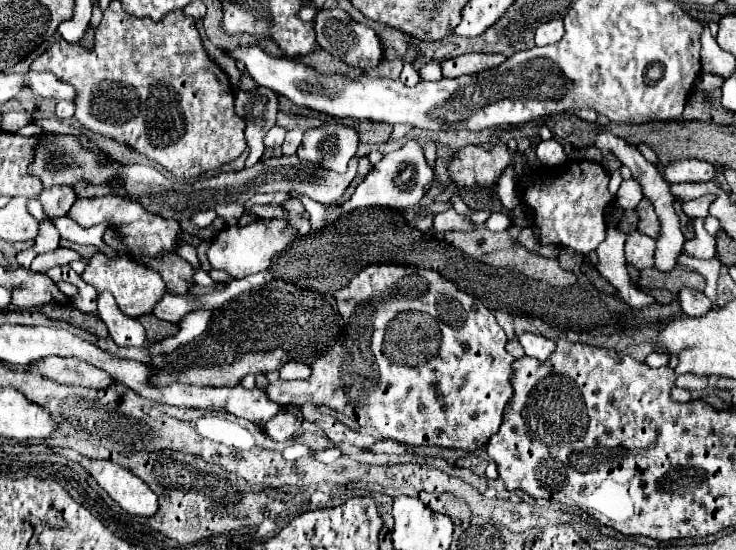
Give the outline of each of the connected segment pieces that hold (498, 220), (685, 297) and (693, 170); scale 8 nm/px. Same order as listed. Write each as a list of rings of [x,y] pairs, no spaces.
[[[494,211],[494,213],[490,213],[490,217],[486,219],[484,227],[488,227],[490,231],[506,231],[508,223],[510,223],[508,215],[504,215],[504,213],[498,213],[498,211]]]
[[[688,287],[680,291],[680,305],[688,317],[702,317],[712,309],[712,301],[706,297],[704,291],[688,289]]]
[[[682,159],[664,167],[664,179],[668,183],[704,183],[716,173],[716,165],[704,159]]]

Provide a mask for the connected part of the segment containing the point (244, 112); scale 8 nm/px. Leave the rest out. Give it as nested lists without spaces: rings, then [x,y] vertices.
[[[262,85],[252,91],[238,91],[236,113],[246,119],[246,143],[250,149],[246,157],[246,167],[252,167],[256,161],[260,161],[264,153],[264,135],[276,125],[278,95]]]

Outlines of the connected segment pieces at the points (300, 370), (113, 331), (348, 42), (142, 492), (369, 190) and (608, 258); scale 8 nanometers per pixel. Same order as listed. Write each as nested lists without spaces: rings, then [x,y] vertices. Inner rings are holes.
[[[288,361],[280,369],[280,379],[306,379],[310,377],[310,365],[304,365],[300,361]]]
[[[102,292],[97,298],[100,319],[108,325],[110,337],[120,347],[142,347],[146,341],[146,331],[138,319],[128,317],[120,311],[110,292]]]
[[[320,9],[318,11],[318,15],[316,15],[316,39],[318,39],[318,45],[322,49],[332,49],[332,55],[344,59],[348,65],[356,65],[356,67],[370,71],[372,67],[376,67],[382,61],[382,43],[380,43],[378,35],[370,27],[356,23],[342,9]]]
[[[88,459],[86,469],[124,511],[146,517],[158,511],[156,493],[128,469],[106,459]]]
[[[410,139],[406,141],[398,151],[386,153],[372,169],[370,173],[364,177],[364,181],[356,187],[350,201],[346,201],[344,205],[327,206],[317,203],[305,195],[297,192],[292,192],[293,198],[301,200],[305,210],[310,214],[311,232],[317,231],[318,227],[325,227],[328,224],[328,217],[331,214],[344,215],[356,209],[370,207],[408,207],[408,205],[416,205],[422,203],[426,191],[424,185],[428,181],[432,181],[432,169],[426,165],[426,159],[422,157],[422,147],[418,141]],[[356,199],[356,201],[354,201]]]
[[[610,227],[606,231],[606,239],[598,245],[596,255],[596,269],[600,275],[604,275],[618,291],[626,289],[626,283],[630,283],[628,269],[626,269],[626,255],[624,255],[624,241],[626,233],[618,227]]]

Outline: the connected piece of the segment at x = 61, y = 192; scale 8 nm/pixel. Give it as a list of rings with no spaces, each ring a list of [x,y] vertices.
[[[50,187],[40,195],[40,203],[44,207],[44,213],[50,219],[66,215],[74,201],[76,201],[76,193],[72,187]]]

